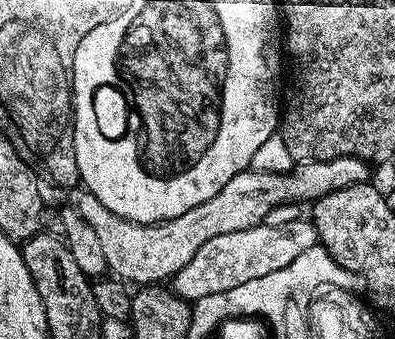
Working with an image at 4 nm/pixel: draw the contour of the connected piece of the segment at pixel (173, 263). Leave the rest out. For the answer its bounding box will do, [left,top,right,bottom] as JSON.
[75,155,371,285]

